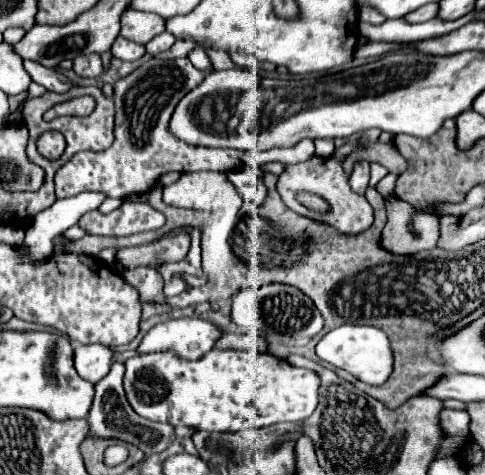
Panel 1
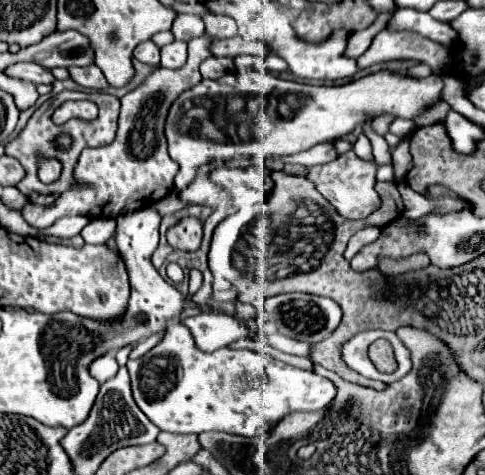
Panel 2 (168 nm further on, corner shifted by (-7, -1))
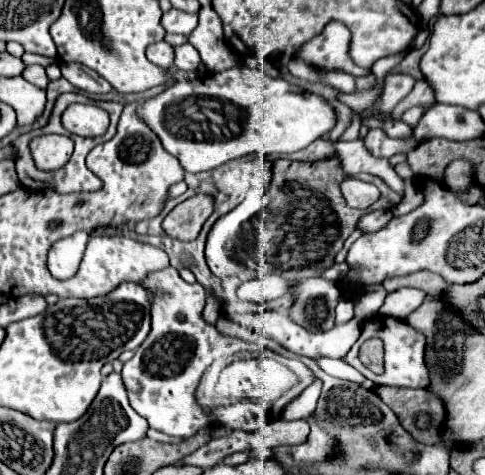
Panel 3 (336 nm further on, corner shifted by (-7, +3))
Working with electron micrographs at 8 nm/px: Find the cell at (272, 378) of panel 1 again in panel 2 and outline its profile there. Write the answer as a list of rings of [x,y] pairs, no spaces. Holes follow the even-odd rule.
[[[171,320],[167,324],[165,338],[151,352],[141,356],[139,360],[129,360],[127,370],[131,374],[131,390],[137,406],[161,430],[173,430],[177,434],[201,434],[215,430],[243,436],[265,436],[287,414],[323,410],[333,402],[337,394],[337,386],[329,378],[323,378],[311,370],[289,366],[279,360],[273,360],[273,366],[269,366],[269,360],[253,350],[219,348],[211,354],[205,354],[195,346],[191,332],[187,332],[187,328],[179,324],[179,320]]]

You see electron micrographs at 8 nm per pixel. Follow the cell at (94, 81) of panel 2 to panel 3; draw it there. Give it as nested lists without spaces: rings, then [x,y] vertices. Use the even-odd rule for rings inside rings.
[[[61,64],[61,72],[63,78],[67,78],[75,88],[89,92],[89,94],[107,94],[111,92],[111,84],[107,84],[107,80],[103,80],[95,70],[83,66],[83,64]]]

